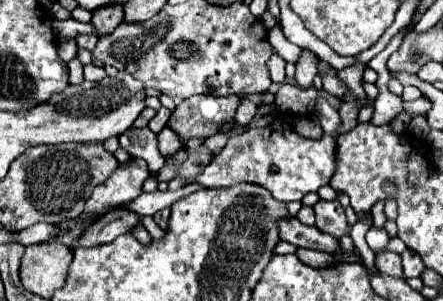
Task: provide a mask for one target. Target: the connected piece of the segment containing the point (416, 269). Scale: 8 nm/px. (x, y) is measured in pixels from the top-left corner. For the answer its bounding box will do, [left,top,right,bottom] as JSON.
[401,249,425,279]

